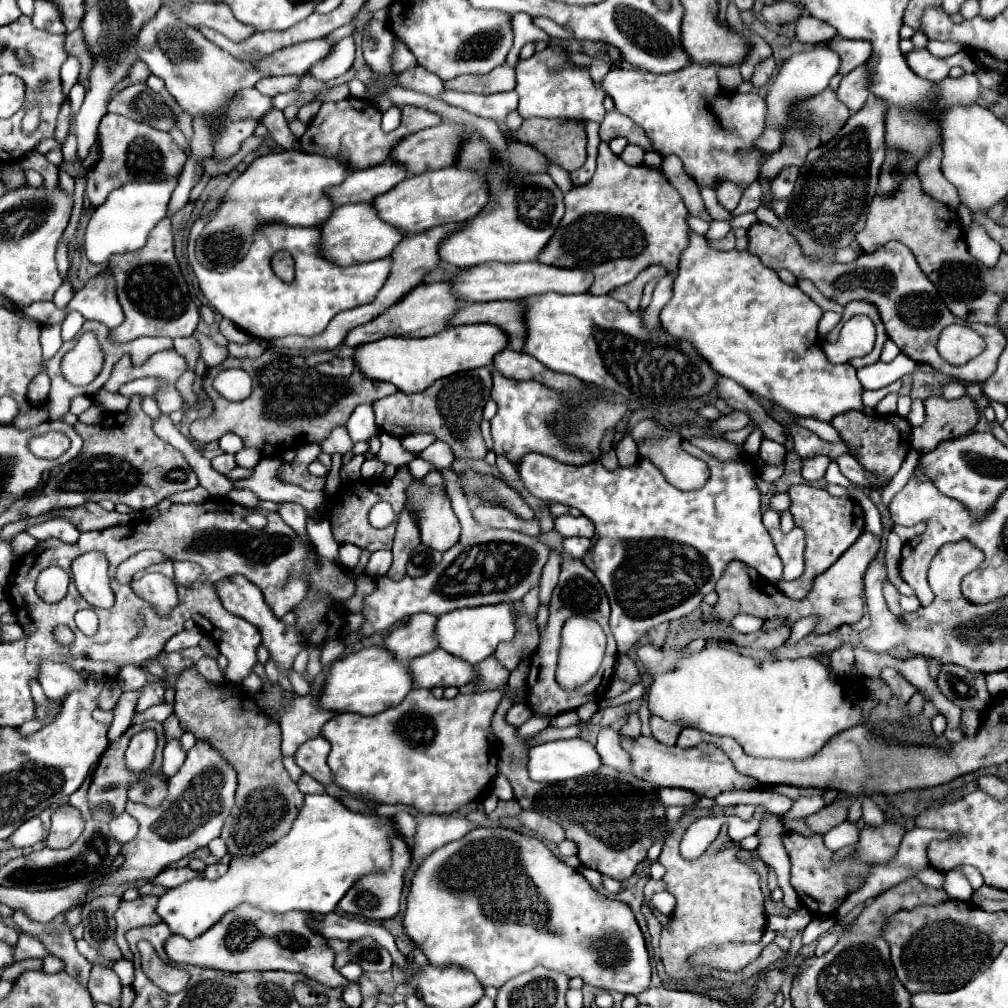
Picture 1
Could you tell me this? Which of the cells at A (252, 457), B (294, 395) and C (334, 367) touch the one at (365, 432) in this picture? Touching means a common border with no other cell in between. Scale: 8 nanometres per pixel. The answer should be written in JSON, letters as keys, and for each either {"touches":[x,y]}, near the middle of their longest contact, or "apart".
{"A":"apart","B":{"touches":[354,409]},"C":"apart"}

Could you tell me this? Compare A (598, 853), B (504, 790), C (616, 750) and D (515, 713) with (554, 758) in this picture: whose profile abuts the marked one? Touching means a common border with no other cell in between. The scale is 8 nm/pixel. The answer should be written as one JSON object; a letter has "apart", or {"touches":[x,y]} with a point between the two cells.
{"A":{"touches":[531,778]},"B":"apart","C":{"touches":[597,752]},"D":"apart"}

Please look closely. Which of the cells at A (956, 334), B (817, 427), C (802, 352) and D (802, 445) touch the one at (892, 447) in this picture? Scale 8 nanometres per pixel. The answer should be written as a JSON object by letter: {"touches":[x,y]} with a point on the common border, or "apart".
{"A":"apart","B":{"touches":[836,430]},"C":{"touches":[847,411]},"D":{"touches":[846,446]}}

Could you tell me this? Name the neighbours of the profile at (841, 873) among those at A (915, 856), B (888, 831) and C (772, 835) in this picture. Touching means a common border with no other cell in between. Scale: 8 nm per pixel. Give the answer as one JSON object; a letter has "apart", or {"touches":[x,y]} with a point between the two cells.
{"A":{"touches":[868,875]},"B":{"touches":[860,862]},"C":{"touches":[790,868]}}

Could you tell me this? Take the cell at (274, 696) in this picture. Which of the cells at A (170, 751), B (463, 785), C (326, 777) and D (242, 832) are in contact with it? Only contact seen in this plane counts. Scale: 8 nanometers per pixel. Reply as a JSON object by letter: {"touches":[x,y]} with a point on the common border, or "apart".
{"A":"apart","B":{"touches":[324,723]},"C":{"touches":[305,741]},"D":{"touches":[280,739]}}

